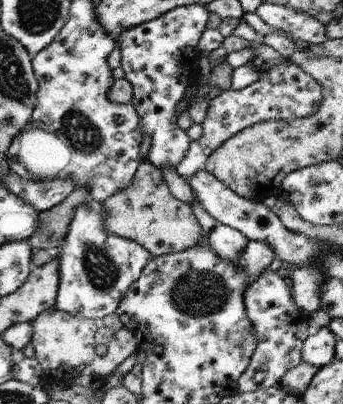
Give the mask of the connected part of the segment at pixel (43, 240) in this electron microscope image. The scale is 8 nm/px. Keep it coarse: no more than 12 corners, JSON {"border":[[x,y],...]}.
{"border":[[75,187],[58,205],[37,213],[29,247],[54,252],[72,211],[91,199]]}

